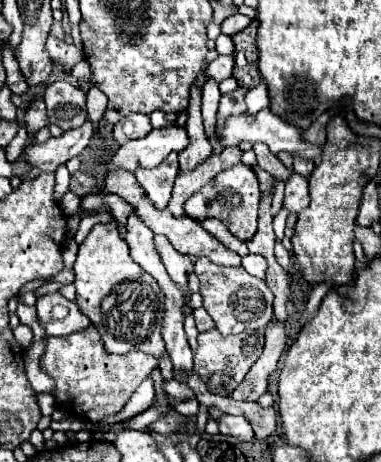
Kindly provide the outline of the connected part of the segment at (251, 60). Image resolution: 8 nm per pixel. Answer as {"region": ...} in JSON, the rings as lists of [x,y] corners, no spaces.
{"region":[[[252,20],[252,24],[248,28],[244,28],[242,32],[232,36],[234,46],[236,46],[236,52],[234,52],[234,58],[236,58],[234,78],[244,88],[254,88],[262,80],[260,72],[258,72],[256,34],[258,34],[258,22]]]}

